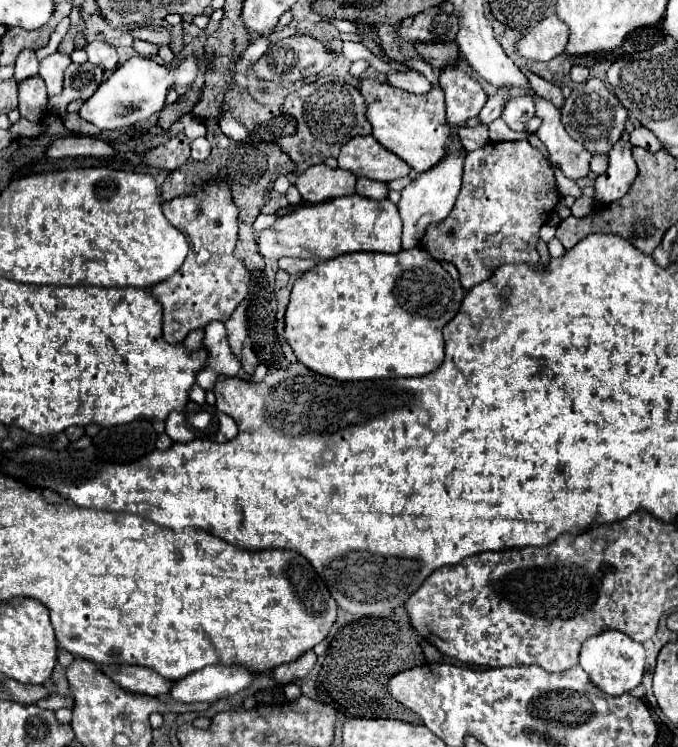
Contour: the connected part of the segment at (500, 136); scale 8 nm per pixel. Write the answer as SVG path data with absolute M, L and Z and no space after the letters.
M499 117L499 119L495 119L495 121L491 121L489 123L489 137L491 137L491 141L514 141L514 140L527 140L527 133L513 133L507 125L505 125L505 121Z

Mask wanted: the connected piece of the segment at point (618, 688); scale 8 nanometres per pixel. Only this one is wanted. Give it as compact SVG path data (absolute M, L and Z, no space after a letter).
M605 631L597 637L589 637L589 641L583 643L579 665L603 693L623 695L641 683L645 671L645 649L641 643L635 643L621 631Z

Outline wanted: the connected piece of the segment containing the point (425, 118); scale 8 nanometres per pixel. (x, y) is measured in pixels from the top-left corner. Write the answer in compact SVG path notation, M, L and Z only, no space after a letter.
M361 79L359 93L365 101L365 117L373 127L373 137L385 149L401 157L417 173L423 173L441 161L445 155L449 125L445 125L445 101L439 85L433 85L425 95L415 95L387 83L379 83L377 79Z

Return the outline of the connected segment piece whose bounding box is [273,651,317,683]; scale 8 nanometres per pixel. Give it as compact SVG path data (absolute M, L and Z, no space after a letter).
M305 651L297 661L293 663L285 663L281 667L277 667L273 671L273 677L279 681L279 683L291 683L291 681L297 681L297 679L303 679L315 665L317 661L317 655L313 651Z

